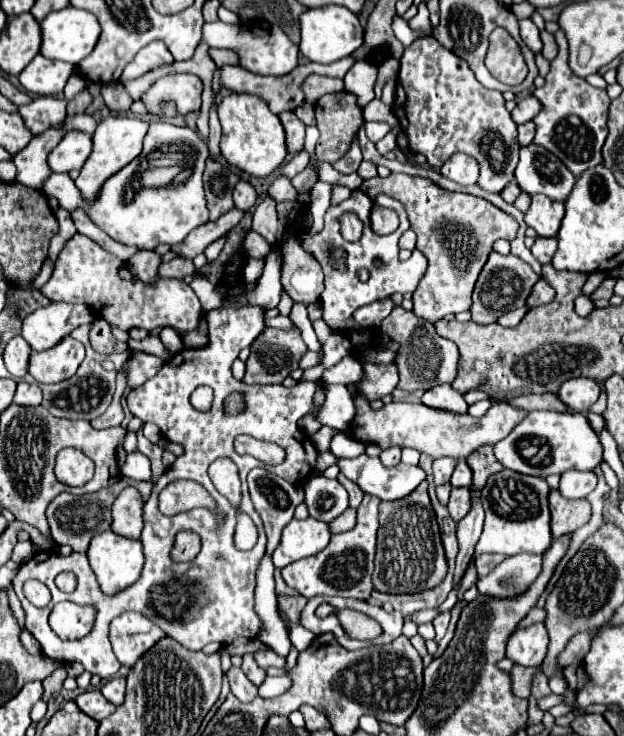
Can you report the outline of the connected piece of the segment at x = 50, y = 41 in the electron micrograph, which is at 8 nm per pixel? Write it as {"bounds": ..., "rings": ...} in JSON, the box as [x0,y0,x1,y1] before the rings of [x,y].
{"bounds":[41,5,101,65],"rings":[[[69,5],[61,11],[49,13],[41,21],[41,33],[43,33],[41,55],[45,55],[47,59],[59,59],[59,61],[67,61],[67,63],[77,65],[81,59],[85,59],[95,49],[95,43],[99,41],[99,35],[101,35],[101,27],[99,27],[99,21],[95,19],[93,13],[83,11],[83,9],[75,9]]]}

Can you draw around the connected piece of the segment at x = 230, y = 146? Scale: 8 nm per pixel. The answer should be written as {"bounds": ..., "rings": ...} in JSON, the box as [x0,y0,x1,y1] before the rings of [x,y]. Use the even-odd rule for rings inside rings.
{"bounds":[217,93,285,177],"rings":[[[231,93],[221,101],[217,113],[223,127],[221,155],[227,159],[229,165],[253,177],[269,177],[285,161],[285,131],[279,117],[269,111],[265,101],[247,93]]]}

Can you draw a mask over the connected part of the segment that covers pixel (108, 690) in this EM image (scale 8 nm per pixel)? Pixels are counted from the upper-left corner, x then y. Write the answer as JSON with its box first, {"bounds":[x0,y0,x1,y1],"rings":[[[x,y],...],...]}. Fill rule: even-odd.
{"bounds":[101,677,125,705],"rings":[[[113,677],[107,683],[101,685],[101,693],[105,695],[107,701],[113,705],[121,705],[125,699],[125,679],[123,677]]]}

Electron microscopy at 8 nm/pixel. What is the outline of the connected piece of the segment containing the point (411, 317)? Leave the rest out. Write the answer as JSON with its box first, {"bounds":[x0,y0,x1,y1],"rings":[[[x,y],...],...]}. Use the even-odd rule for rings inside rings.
{"bounds":[381,307,459,391],"rings":[[[395,307],[391,311],[391,315],[387,315],[387,319],[383,319],[381,331],[399,343],[399,351],[397,351],[397,359],[395,359],[395,365],[399,371],[399,385],[397,385],[399,389],[427,391],[439,383],[451,383],[455,379],[457,359],[459,359],[457,347],[449,339],[443,339],[429,321],[417,317],[413,311]]]}

